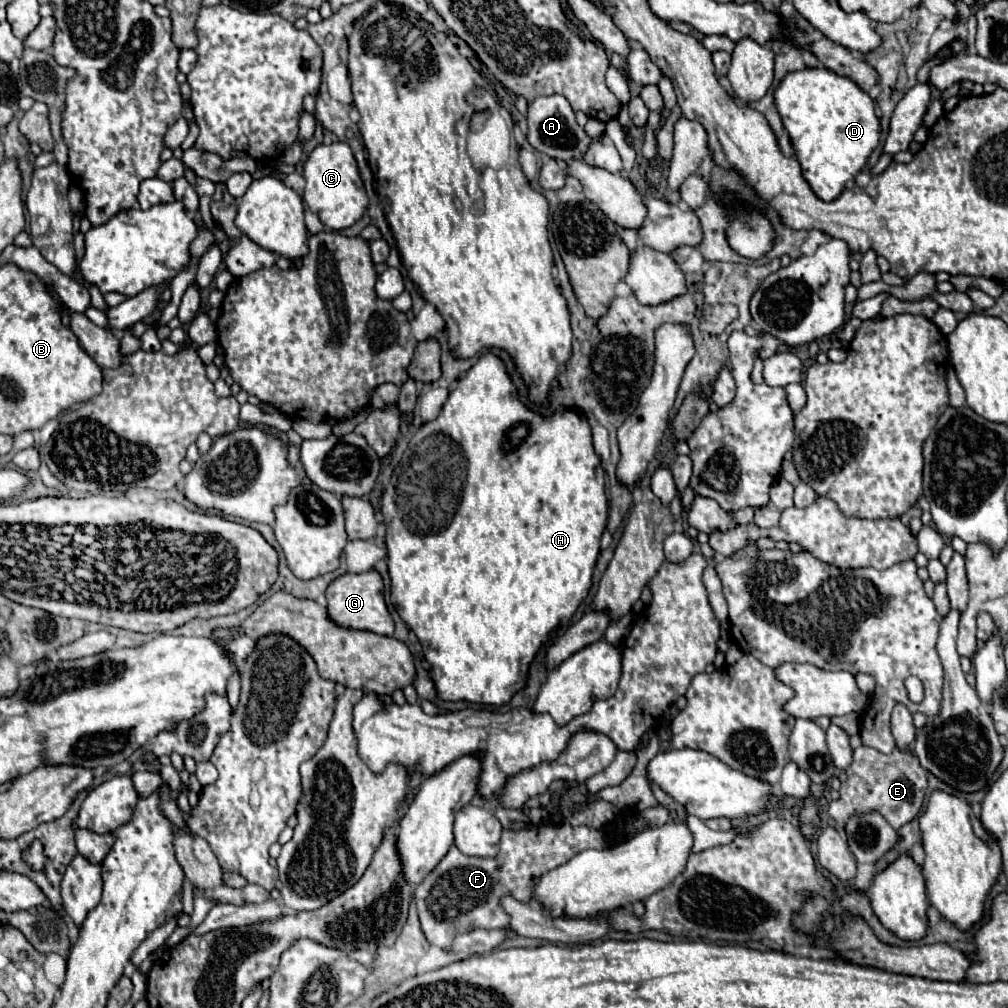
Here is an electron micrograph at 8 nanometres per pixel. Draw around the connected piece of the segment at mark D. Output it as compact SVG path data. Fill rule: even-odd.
M804 68L798 72L790 72L782 78L778 88L774 90L774 106L782 118L784 128L790 134L794 154L802 166L802 174L812 186L814 194L824 202L836 200L844 188L848 188L854 178L866 166L870 154L880 142L880 118L876 116L874 100L850 78L838 76L828 68Z

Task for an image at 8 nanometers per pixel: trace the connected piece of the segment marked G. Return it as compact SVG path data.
M368 570L362 574L344 574L336 578L326 588L326 600L328 600L328 618L340 626L350 630L370 630L374 634L392 636L394 634L394 622L390 618L390 612L384 602L384 584L382 576L376 570Z

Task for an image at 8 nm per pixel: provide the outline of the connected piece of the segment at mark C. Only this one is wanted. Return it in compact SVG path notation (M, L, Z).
M346 142L316 146L304 164L304 178L304 204L310 212L318 214L324 226L330 230L344 230L362 218L368 206L368 196L356 168L354 154Z

